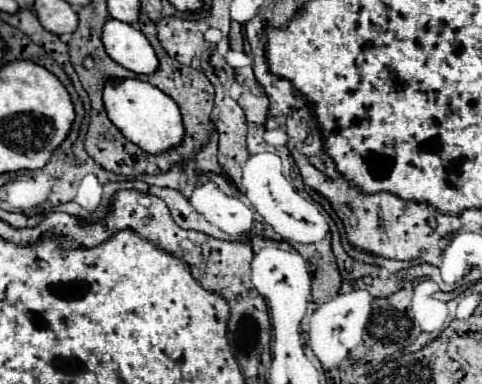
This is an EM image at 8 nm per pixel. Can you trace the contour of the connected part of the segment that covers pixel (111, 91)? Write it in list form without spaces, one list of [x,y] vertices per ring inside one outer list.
[[[137,78],[127,80],[113,80],[113,84],[105,86],[105,110],[113,124],[123,132],[127,140],[137,144],[147,154],[163,154],[167,150],[177,148],[185,138],[183,118],[179,106],[165,96],[159,88],[151,86],[149,82],[141,82]]]

